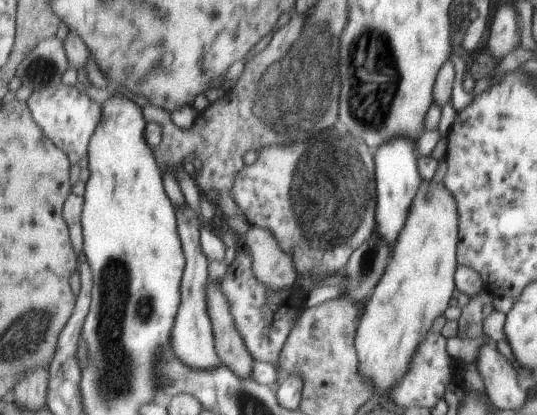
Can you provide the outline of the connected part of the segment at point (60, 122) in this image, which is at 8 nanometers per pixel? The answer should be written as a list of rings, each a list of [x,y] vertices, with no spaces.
[[[60,83],[54,87],[44,87],[32,92],[27,100],[35,121],[42,130],[71,158],[72,164],[79,164],[90,154],[89,144],[101,119],[102,104],[90,100],[85,92],[74,86]]]

